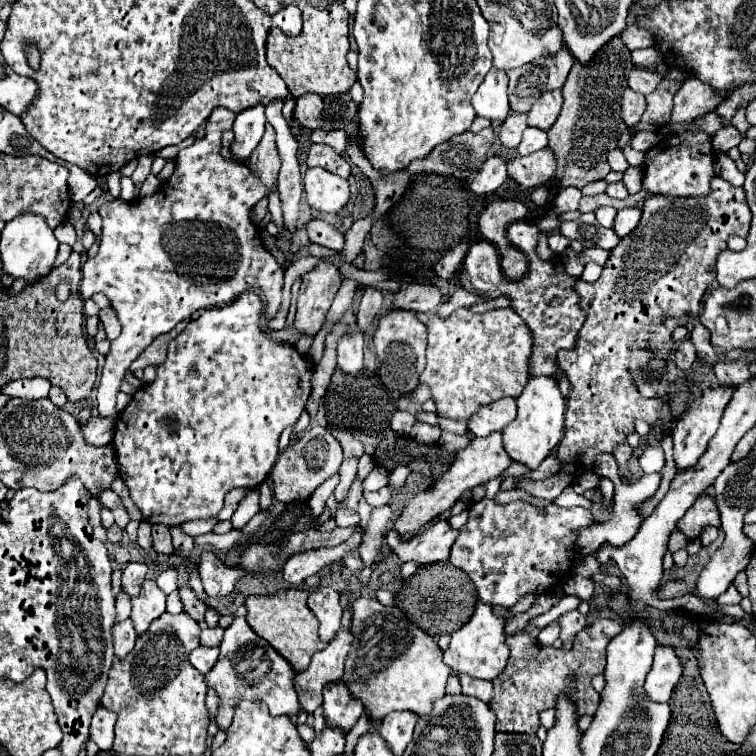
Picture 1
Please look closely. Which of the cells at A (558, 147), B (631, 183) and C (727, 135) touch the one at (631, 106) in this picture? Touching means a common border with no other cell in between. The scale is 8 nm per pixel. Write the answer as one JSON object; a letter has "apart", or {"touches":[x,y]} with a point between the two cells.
{"A":{"touches":[619,109]},"B":"apart","C":"apart"}

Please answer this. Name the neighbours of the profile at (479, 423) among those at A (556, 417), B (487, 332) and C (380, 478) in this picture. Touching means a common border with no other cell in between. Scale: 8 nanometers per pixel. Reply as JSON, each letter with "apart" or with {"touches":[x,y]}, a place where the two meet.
{"A":{"touches":[514,415]},"B":{"touches":[488,403]},"C":"apart"}

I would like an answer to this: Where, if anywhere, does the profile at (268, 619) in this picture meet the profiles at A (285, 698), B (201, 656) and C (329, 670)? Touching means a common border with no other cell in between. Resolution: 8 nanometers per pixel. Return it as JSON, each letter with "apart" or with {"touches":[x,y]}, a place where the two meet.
{"A":{"touches":[270,645]},"B":"apart","C":{"touches":[311,658]}}

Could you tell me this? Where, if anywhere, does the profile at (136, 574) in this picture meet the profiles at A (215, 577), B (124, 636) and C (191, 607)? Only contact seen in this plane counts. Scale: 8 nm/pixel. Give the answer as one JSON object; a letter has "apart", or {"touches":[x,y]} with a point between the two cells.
{"A":"apart","B":"apart","C":"apart"}

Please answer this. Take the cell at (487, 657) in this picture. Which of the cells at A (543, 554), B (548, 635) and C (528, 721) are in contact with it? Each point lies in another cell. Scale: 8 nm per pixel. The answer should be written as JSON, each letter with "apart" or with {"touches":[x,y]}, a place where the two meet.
{"A":{"touches":[485,602]},"B":"apart","C":{"touches":[507,658]}}

